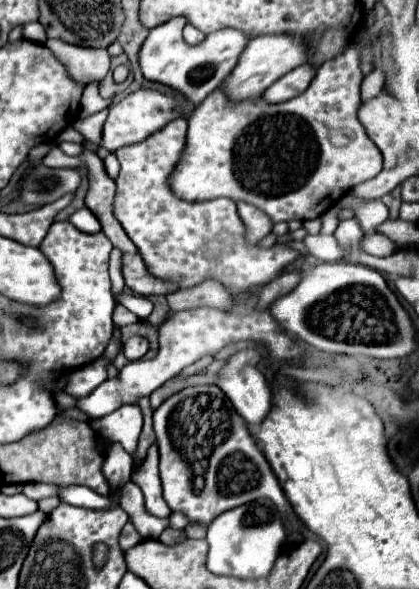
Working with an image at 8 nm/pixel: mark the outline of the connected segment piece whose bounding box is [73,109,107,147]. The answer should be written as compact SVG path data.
M107 109L87 117L87 119L79 119L75 121L75 129L85 137L85 141L89 141L91 145L99 145L101 143L101 133L103 133L103 123L107 119Z

